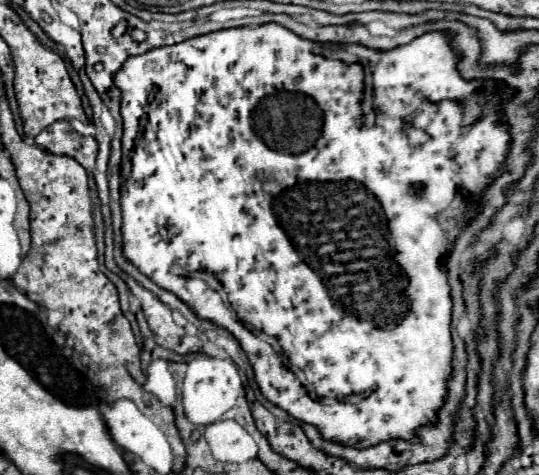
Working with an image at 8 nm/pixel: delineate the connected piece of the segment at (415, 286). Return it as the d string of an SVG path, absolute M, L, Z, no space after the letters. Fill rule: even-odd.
M278 23L220 29L220 31L212 31L205 35L192 37L192 39L186 39L186 41L176 43L176 45L156 47L156 49L150 49L142 55L128 57L122 63L122 67L118 69L118 73L114 75L114 83L122 93L120 113L124 119L122 163L120 163L120 173L122 173L120 207L122 207L124 257L134 267L138 267L146 277L150 277L158 287L176 293L176 297L180 297L180 301L184 301L192 309L192 313L196 313L200 319L212 321L214 325L228 329L234 337L244 337L244 323L234 317L234 313L232 313L232 309L228 309L228 305L224 305L220 291L212 289L206 283L206 277L208 275L214 277L220 271L226 271L226 273L220 273L218 285L232 285L232 281L240 281L240 277L256 277L256 281L260 281L260 285L264 285L264 289L268 289L268 297L272 297L272 309L276 309L276 313L280 313L280 321L276 321L276 325L272 325L272 335L282 345L290 363L296 367L302 367L306 371L310 391L314 391L318 399L310 399L308 391L302 387L302 383L296 383L296 379L292 381L292 385L284 383L282 389L260 389L262 395L268 401L272 401L274 405L282 407L294 419L314 425L320 431L322 439L326 439L326 441L336 441L340 445L354 447L354 449L366 449L366 447L378 445L380 441L392 441L392 439L418 443L420 439L418 439L416 431L420 427L436 425L438 413L440 413L444 399L448 395L448 381L454 377L454 371L452 371L454 341L452 341L452 331L450 331L452 329L452 297L450 297L450 285L446 279L446 273L448 273L446 259L454 247L454 241L458 239L458 235L466 227L466 223L470 223L478 215L478 203L480 203L482 193L506 169L506 159L508 159L508 153L512 147L512 131L510 131L510 125L508 125L506 115L504 115L504 105L516 97L516 89L508 87L504 81L494 81L494 79L488 79L488 81L486 79L464 79L458 71L458 61L462 61L464 55L452 49L452 35L448 31L430 31L430 33L424 33L420 37L412 39L408 45L398 45L398 47L388 49L388 51L374 51L370 47L354 43L344 44L342 48L359 56L370 55L368 59L370 59L370 67L372 67L372 75L374 75L374 107L376 107L376 125L372 129L362 129L363 64L358 61L346 65L342 61L316 55L314 53L314 41L302 39L300 35L296 35L294 31L290 31ZM482 101L486 103L486 111L484 111ZM407 122L426 131L430 135L430 139L412 149L408 139L406 139L406 131L402 129L402 123ZM452 203L454 205L462 203L462 205L456 211L456 209L452 209L454 207ZM388 225L392 225L392 245L396 245L396 257L400 257L400 265L404 265L404 269L408 269L408 277L390 277L390 267L394 265L394 249L386 241ZM342 251L350 251L352 257L358 259L358 261L356 259L348 261L344 265L346 267L344 271L340 269L340 253ZM368 391L370 391L370 395L364 397L362 401L358 401L356 405L350 405L344 401L350 395L360 395L360 393L368 393ZM320 399L336 399L338 403L326 405L326 403L320 403Z

